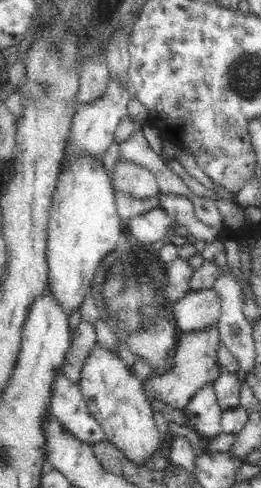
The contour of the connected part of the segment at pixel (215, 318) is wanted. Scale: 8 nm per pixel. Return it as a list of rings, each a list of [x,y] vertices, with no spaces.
[[[214,288],[192,290],[171,307],[171,317],[180,332],[194,332],[219,321],[220,298]]]

